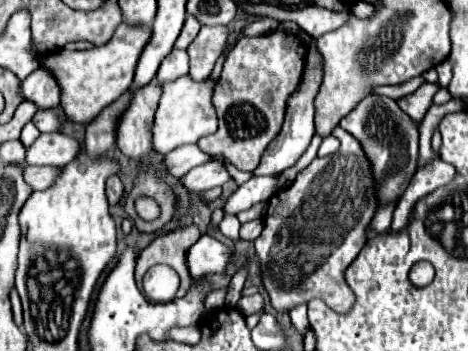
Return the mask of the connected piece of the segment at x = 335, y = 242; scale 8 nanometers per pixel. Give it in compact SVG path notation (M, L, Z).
M344 130L340 142L342 146L338 152L324 158L314 158L312 164L296 176L292 186L282 188L278 194L274 194L268 200L264 228L254 244L256 244L256 256L260 258L262 284L270 296L272 306L278 312L290 312L294 306L306 304L312 298L324 300L336 312L346 312L352 310L354 306L354 294L344 282L344 270L358 256L358 252L368 240L366 228L376 212L376 192L374 192L370 162L366 160L360 142Z

